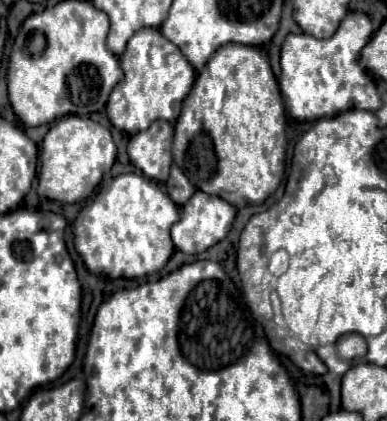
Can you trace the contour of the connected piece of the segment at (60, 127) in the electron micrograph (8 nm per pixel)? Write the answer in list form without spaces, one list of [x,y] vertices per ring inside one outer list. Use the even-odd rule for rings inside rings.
[[[69,115],[59,119],[47,131],[41,144],[41,173],[37,185],[39,197],[59,203],[85,201],[99,185],[103,173],[115,163],[115,155],[117,147],[107,127],[91,121],[88,116]]]

